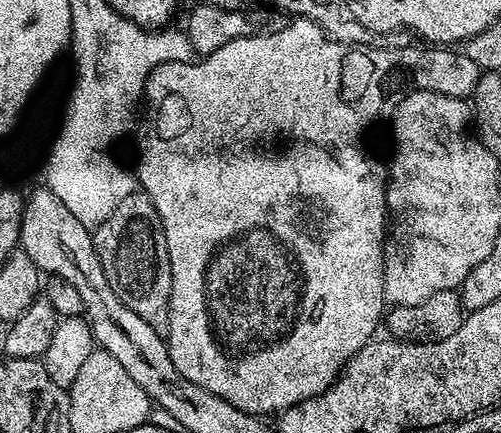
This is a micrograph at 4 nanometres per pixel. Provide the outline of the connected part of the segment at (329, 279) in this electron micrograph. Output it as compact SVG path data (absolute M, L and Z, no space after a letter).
M306 19L292 20L285 27L285 31L277 31L277 35L268 37L242 37L233 39L233 43L227 43L225 47L213 53L208 53L202 59L192 60L190 63L181 61L170 61L164 65L158 65L147 77L147 87L145 97L147 101L147 118L143 121L143 126L139 129L139 169L137 168L137 181L142 192L147 194L147 198L157 207L157 215L161 215L161 223L165 227L165 243L169 247L169 263L171 264L171 278L173 287L171 288L171 307L169 310L169 324L165 329L165 340L167 350L173 359L173 367L185 379L197 383L197 387L205 387L205 391L213 391L221 399L233 403L246 413L256 415L278 415L285 409L291 409L294 405L300 405L302 401L307 401L311 397L324 393L327 388L335 382L335 378L343 371L343 366L350 361L351 356L357 351L361 351L376 336L375 328L380 328L385 317L385 298L383 295L383 246L385 238L389 233L389 217L387 212L387 178L388 170L367 150L367 141L363 136L367 133L367 128L374 121L390 118L393 112L393 102L402 98L408 92L409 87L415 89L433 89L450 97L470 98L475 92L477 83L481 76L481 70L473 59L469 59L466 52L459 51L455 54L447 47L427 47L427 50L414 49L407 45L404 49L371 49L372 47L360 47L358 45L343 44L335 41L316 21Z

